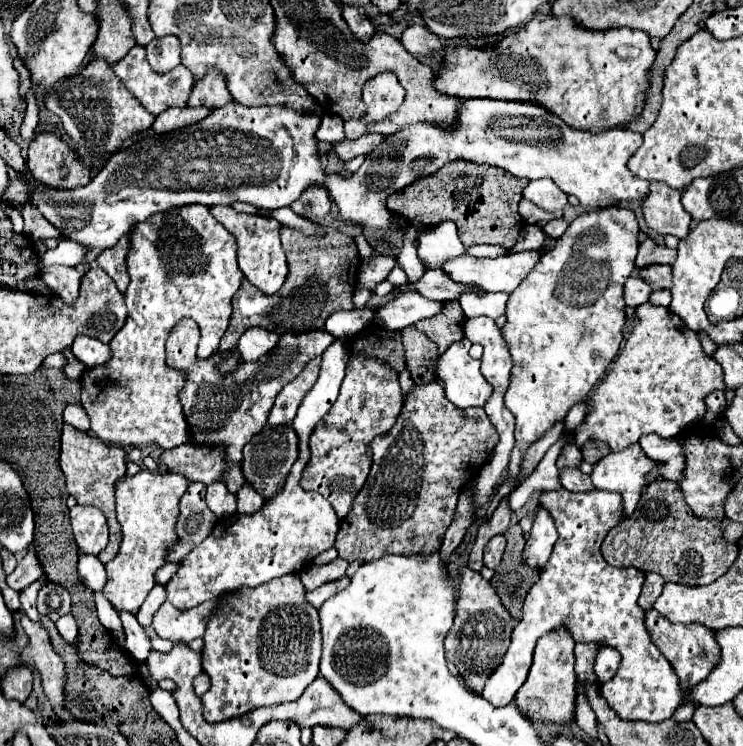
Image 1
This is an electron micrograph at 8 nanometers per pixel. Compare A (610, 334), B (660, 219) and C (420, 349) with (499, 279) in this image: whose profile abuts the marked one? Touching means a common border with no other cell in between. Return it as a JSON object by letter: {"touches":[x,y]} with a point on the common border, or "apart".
{"A":{"touches":[527,275]},"B":"apart","C":"apart"}

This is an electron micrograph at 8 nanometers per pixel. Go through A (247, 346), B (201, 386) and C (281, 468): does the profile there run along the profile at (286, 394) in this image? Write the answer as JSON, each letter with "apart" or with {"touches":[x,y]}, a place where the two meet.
{"A":"apart","B":{"touches":[286,385]},"C":{"touches":[278,425]}}

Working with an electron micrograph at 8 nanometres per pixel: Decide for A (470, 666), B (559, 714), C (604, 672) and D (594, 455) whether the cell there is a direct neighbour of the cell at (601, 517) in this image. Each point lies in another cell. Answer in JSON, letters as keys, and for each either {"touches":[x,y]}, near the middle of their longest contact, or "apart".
{"A":{"touches":[502,658]},"B":{"touches":[534,650]},"C":{"touches":[620,661]},"D":"apart"}

